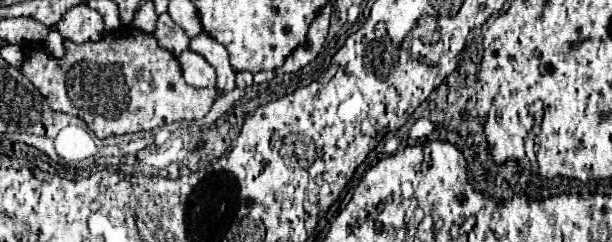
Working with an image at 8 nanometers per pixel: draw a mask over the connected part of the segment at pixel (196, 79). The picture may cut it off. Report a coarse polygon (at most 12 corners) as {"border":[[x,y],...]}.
{"border":[[186,50],[178,62],[190,86],[214,86],[216,70]]}

